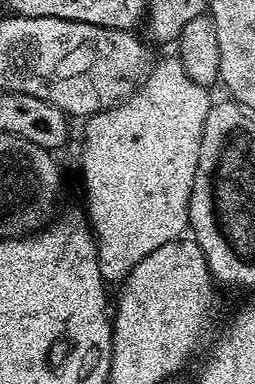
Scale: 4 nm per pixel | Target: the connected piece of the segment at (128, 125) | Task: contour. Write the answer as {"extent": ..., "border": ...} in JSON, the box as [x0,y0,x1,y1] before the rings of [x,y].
{"extent":[81,57,211,280],"border":[[[172,57],[163,59],[154,70],[152,67],[144,75],[143,81],[138,85],[137,89],[128,98],[123,99],[122,102],[117,103],[109,110],[92,115],[86,121],[89,123],[85,126],[85,147],[81,150],[81,174],[85,177],[85,202],[89,205],[89,218],[93,221],[91,230],[95,235],[97,260],[101,263],[102,275],[109,280],[112,280],[112,278],[124,280],[128,274],[133,273],[136,266],[141,265],[143,259],[151,256],[151,252],[163,248],[163,244],[178,241],[184,235],[181,233],[186,233],[189,225],[191,188],[195,180],[195,168],[199,164],[199,144],[203,136],[203,124],[209,115],[211,99],[209,99],[210,91],[206,87],[200,86],[195,80],[191,80],[191,76],[187,76],[180,57]]]}

